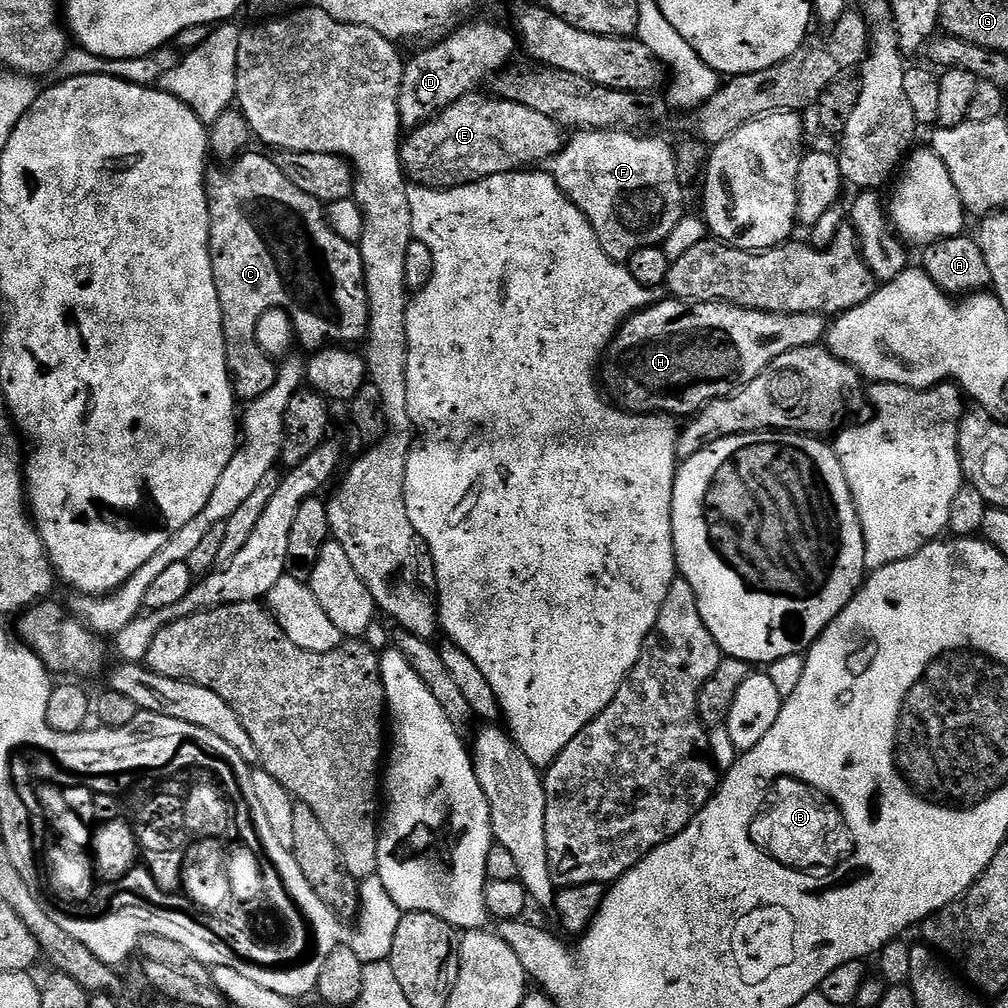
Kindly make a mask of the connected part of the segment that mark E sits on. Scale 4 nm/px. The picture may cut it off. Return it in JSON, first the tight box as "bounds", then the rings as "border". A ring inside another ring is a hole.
{"bounds":[400,95,566,188],"border":[[[480,95],[464,96],[407,133],[400,146],[400,163],[413,185],[461,188],[494,174],[543,165],[543,160],[551,161],[560,153],[566,140],[560,137],[562,128],[550,118],[518,102]]]}

